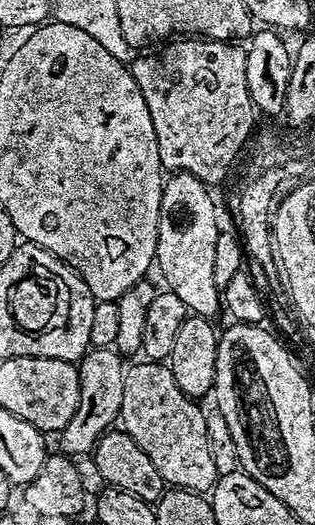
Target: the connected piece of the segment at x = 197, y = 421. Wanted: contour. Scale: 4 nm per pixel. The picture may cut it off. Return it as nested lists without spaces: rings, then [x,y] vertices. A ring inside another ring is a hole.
[[[142,362],[143,364],[135,364],[126,369],[125,372],[125,394],[121,394],[121,410],[119,411],[119,420],[121,421],[122,431],[129,434],[129,438],[133,438],[133,442],[137,442],[137,446],[141,446],[141,450],[145,450],[145,454],[149,454],[149,462],[153,462],[153,466],[157,466],[157,470],[161,474],[164,485],[174,486],[176,488],[186,488],[188,492],[198,492],[200,494],[210,493],[215,487],[215,481],[219,479],[220,474],[217,466],[213,466],[213,454],[209,446],[209,438],[207,437],[207,417],[204,409],[199,409],[192,397],[185,395],[181,390],[181,386],[177,386],[177,378],[173,378],[170,367],[163,362]]]

